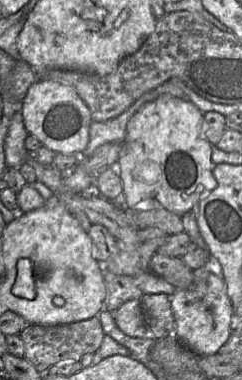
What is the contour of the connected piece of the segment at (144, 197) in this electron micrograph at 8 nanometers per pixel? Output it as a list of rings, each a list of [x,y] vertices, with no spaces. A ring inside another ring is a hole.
[[[162,94],[145,103],[128,121],[118,158],[125,201],[139,209],[165,208],[179,216],[198,207],[199,201],[217,186],[213,174],[212,147],[204,131],[203,113],[190,100]]]

